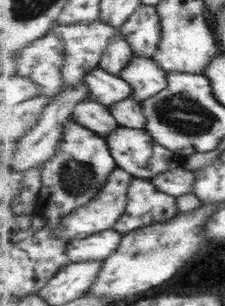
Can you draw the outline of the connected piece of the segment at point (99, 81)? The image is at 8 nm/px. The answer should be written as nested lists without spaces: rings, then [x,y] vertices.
[[[100,66],[89,71],[84,81],[91,88],[91,97],[104,105],[110,106],[133,94],[133,88],[127,80]]]

